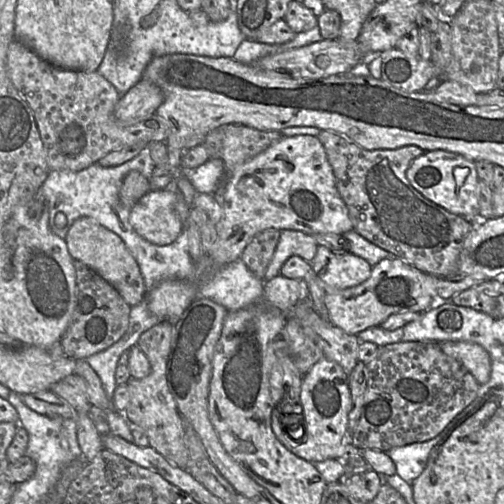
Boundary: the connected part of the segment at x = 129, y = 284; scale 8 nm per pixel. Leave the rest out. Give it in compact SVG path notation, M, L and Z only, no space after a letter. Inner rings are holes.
M80 217L71 225L64 239L71 257L111 284L129 306L136 306L146 297L144 279L139 266L117 234L89 217Z

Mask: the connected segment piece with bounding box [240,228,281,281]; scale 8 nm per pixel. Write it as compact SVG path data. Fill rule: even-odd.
M269 228L254 236L240 259L253 275L264 281L265 273L275 252L281 231Z

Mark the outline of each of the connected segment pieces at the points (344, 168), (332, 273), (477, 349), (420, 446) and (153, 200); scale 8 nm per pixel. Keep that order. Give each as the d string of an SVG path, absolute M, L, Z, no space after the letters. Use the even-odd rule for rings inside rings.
M329 130L321 131L318 139L325 149L335 176L336 187L358 234L425 274L450 276L458 273L462 246L473 227L466 218L452 214L425 198L408 181L407 169L417 157L425 153L424 150L413 145L394 150L366 150L350 139Z
M319 245L311 267L326 291L358 286L370 278L373 268L351 252L336 253Z
M445 341L437 344L446 355L459 361L479 385L488 381L491 371L490 357L480 345L463 341Z
M441 435L425 442L393 448L386 452L396 466L396 475L411 485L424 471L432 448L440 440Z
M149 190L131 207L129 223L137 234L152 244L169 245L183 230L175 203L175 192Z

